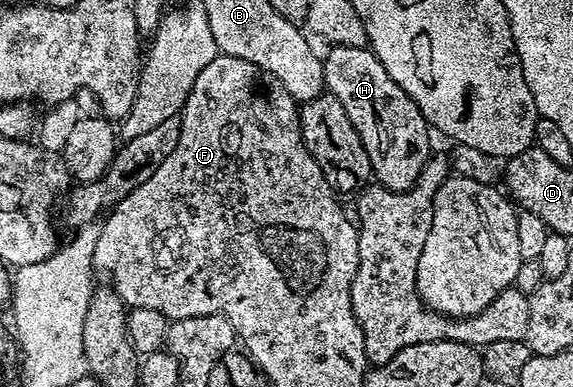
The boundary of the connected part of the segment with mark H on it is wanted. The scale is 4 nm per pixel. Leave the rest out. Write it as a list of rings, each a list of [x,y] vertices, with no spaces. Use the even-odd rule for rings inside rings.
[[[336,46],[327,51],[330,52],[325,53],[322,60],[325,90],[344,105],[348,121],[352,121],[356,133],[360,133],[360,141],[364,141],[364,149],[368,149],[373,178],[389,191],[412,190],[426,168],[426,162],[432,158],[432,128],[424,113],[420,113],[416,101],[388,77],[388,69],[380,65],[373,51],[366,47]]]

